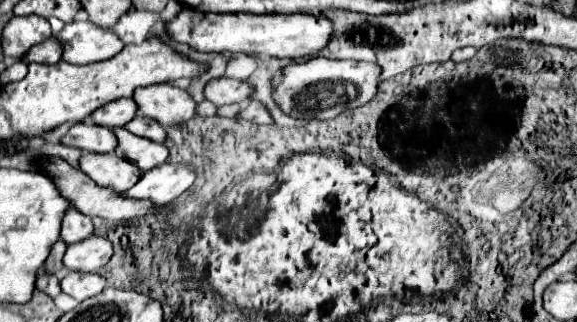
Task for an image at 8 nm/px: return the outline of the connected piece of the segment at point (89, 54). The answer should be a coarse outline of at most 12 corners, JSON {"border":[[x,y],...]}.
{"border":[[91,21],[55,35],[63,61],[87,65],[115,57],[123,43]]}

